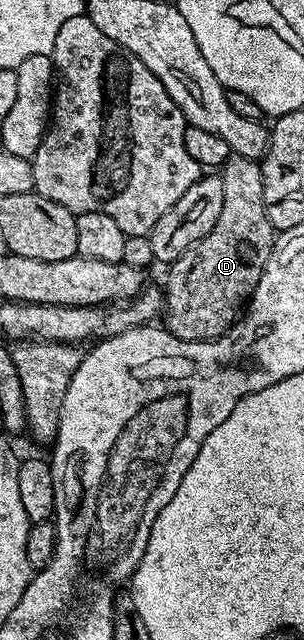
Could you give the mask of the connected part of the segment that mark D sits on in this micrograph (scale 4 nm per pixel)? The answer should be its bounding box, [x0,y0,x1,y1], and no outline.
[163,153,275,342]

